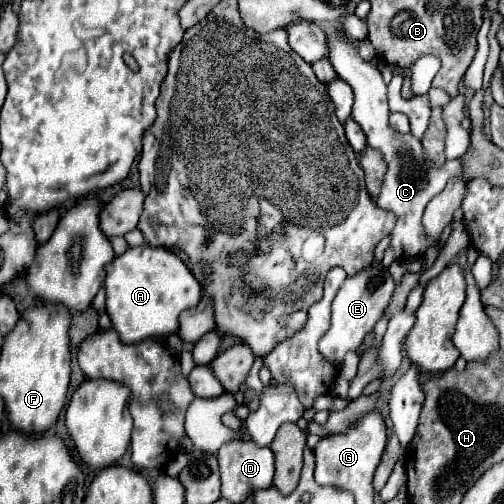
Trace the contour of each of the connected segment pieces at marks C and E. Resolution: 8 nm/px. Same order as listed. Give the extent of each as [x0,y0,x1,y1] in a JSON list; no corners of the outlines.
[[328,25,460,261],[320,261,396,363]]

